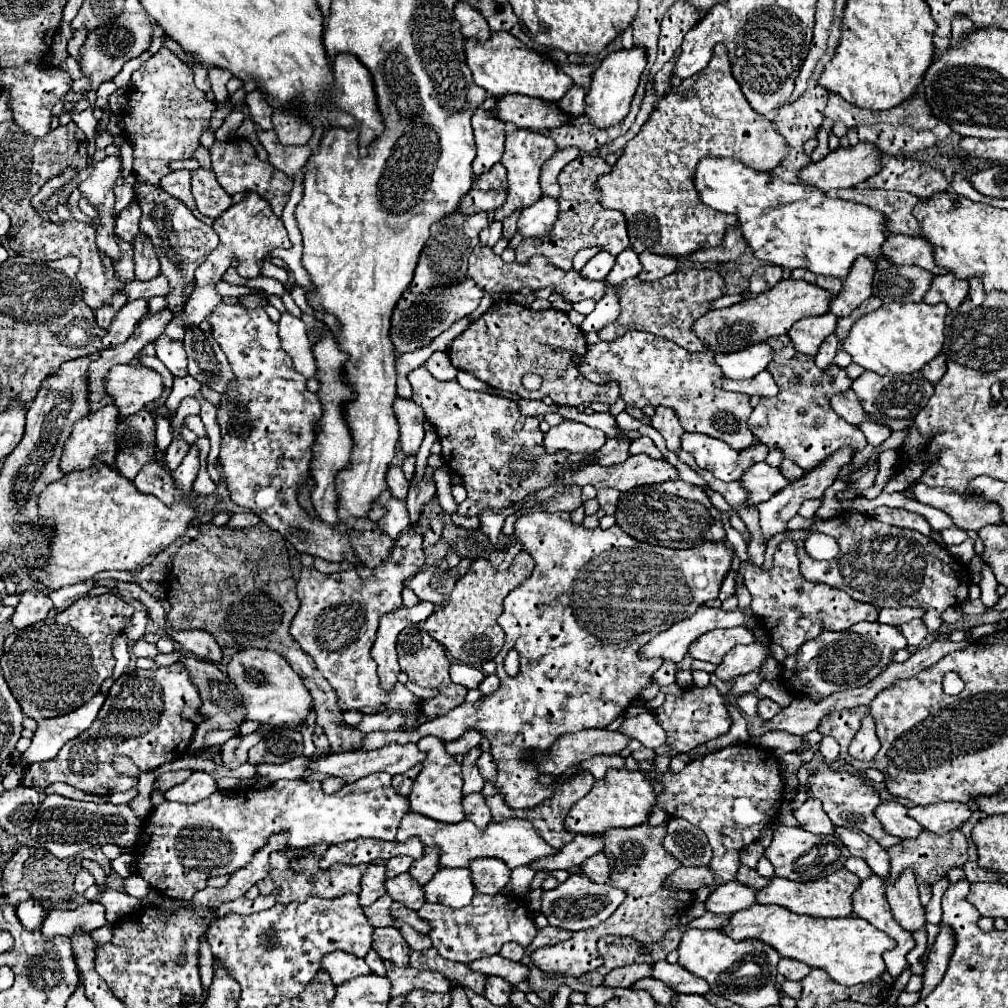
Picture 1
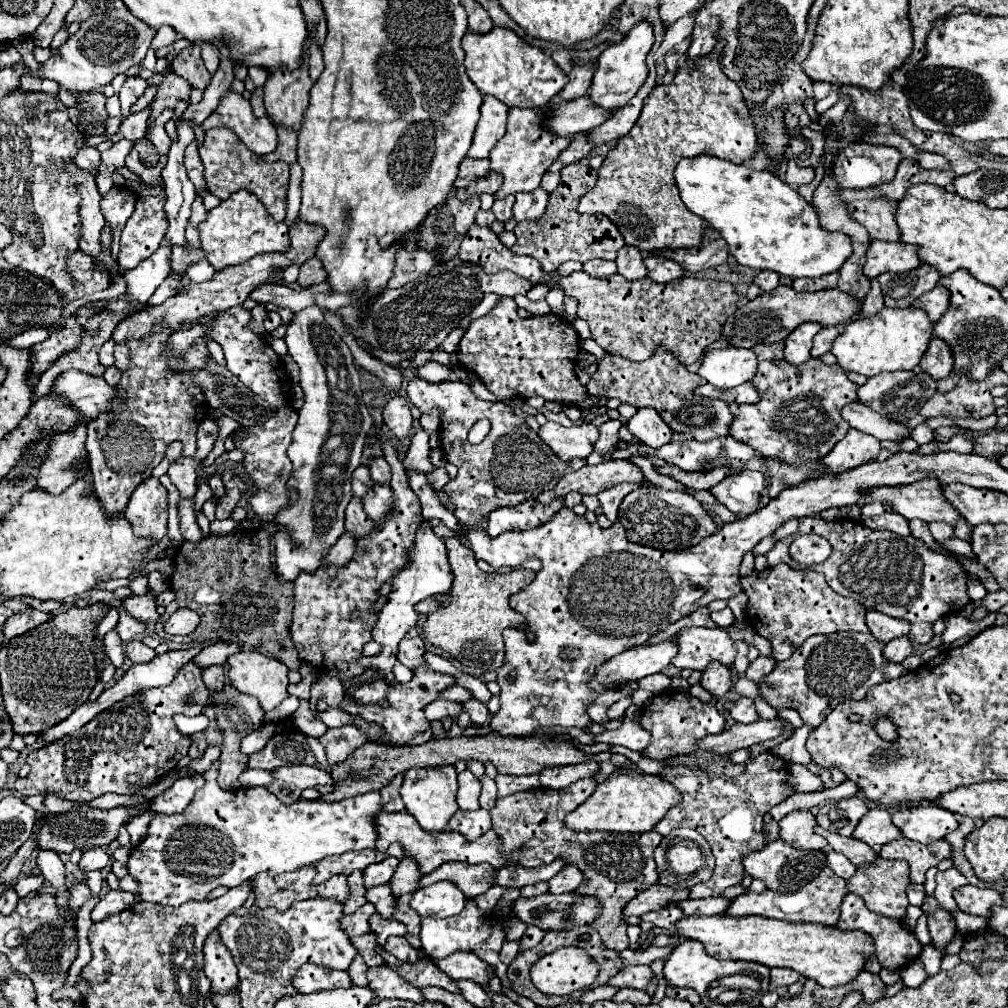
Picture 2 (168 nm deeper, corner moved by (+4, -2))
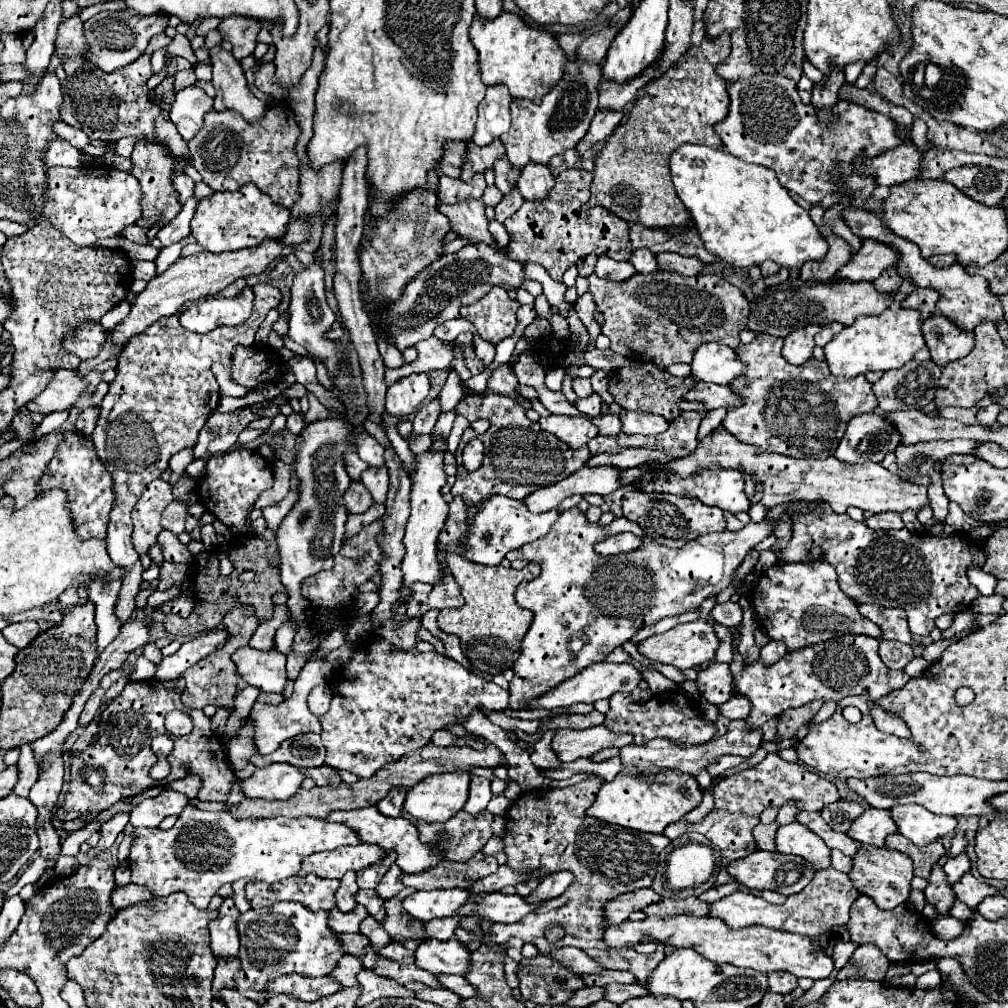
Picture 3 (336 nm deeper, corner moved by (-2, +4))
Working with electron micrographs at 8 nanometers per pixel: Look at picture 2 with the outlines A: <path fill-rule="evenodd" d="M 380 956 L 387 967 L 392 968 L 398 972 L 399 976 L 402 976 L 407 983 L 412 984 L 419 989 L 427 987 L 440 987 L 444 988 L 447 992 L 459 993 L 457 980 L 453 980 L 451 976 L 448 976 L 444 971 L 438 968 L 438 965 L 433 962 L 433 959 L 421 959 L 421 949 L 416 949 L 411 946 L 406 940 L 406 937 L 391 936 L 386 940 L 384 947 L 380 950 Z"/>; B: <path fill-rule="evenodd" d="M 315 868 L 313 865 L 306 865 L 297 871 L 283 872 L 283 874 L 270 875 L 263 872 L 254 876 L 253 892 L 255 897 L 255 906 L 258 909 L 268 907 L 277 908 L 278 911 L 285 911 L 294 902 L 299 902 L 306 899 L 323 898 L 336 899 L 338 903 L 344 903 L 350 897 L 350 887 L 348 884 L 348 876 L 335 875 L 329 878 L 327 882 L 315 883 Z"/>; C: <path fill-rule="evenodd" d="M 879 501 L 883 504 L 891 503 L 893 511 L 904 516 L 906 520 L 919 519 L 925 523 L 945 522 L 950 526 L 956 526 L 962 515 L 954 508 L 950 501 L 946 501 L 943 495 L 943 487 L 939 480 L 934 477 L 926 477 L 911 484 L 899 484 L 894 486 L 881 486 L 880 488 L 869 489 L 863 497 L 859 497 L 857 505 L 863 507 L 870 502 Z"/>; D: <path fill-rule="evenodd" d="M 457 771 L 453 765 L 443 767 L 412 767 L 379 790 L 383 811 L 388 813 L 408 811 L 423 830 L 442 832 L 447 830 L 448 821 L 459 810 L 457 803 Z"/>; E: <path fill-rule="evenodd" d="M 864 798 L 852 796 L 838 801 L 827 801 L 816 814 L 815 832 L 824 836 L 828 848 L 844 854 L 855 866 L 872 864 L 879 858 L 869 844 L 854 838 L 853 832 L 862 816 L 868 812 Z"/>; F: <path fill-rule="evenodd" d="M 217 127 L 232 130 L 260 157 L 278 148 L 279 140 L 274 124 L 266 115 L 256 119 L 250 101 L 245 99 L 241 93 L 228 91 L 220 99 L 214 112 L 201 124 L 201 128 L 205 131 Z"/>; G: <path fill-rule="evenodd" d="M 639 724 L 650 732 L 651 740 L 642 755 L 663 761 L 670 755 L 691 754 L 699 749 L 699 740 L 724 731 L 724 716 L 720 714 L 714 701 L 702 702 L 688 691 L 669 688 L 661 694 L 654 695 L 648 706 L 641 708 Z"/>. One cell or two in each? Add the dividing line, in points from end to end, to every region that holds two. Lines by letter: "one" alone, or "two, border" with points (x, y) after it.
A: two, border (382, 948), (404, 962), (420, 959)
B: one
C: one
D: two, border (403, 774), (402, 783), (399, 787), (399, 796), (405, 810)
E: two, border (817, 825), (840, 835), (853, 835)
F: one
G: one

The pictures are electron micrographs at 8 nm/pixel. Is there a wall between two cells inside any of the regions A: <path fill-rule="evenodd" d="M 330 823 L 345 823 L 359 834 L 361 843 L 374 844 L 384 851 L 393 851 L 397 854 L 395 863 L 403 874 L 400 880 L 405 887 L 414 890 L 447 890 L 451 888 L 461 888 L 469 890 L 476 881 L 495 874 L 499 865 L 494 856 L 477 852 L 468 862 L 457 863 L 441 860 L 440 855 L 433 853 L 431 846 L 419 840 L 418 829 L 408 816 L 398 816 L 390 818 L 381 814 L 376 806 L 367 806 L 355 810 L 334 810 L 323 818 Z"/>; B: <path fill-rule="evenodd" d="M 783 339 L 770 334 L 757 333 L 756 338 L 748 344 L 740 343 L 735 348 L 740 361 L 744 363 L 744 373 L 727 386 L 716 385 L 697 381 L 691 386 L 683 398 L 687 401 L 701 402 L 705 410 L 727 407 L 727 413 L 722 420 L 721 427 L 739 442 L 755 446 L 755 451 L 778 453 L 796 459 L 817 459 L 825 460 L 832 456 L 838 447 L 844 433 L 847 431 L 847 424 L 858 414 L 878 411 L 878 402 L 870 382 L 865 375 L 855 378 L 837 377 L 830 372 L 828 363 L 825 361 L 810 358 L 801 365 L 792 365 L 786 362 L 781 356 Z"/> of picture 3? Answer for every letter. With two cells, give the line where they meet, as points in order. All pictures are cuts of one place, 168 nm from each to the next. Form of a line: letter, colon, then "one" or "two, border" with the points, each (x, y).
A: two, border (441, 861), (421, 871), (403, 873)
B: two, border (729, 385), (729, 388), (742, 400), (739, 405), (728, 409)

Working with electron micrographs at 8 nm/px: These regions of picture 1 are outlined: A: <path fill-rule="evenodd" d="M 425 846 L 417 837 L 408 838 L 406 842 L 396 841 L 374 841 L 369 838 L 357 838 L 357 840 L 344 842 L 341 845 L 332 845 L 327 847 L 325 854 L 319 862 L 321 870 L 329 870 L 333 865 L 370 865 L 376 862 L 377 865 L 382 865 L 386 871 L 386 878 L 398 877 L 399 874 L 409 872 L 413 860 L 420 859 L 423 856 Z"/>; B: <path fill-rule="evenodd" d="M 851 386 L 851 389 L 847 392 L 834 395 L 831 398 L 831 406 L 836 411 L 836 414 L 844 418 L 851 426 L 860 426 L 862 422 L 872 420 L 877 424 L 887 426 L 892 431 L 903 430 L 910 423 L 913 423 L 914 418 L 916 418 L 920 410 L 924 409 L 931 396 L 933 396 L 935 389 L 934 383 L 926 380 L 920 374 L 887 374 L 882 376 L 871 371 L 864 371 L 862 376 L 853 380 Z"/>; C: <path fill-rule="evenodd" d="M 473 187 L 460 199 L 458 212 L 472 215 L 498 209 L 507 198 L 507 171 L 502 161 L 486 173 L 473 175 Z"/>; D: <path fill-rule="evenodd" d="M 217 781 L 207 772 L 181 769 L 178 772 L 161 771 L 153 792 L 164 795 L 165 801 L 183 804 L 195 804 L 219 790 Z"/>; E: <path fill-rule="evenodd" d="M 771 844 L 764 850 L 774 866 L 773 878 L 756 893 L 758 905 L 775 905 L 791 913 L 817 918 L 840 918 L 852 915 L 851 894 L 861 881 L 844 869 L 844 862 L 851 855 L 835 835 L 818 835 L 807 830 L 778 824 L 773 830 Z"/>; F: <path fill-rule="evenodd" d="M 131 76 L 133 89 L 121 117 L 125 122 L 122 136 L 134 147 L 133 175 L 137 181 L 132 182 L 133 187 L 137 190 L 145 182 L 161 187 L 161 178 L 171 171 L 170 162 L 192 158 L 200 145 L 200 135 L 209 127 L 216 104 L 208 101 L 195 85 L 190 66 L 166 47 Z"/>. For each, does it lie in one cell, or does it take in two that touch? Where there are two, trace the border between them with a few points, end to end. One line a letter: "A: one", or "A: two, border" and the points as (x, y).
A: two, border (413, 859), (406, 855), (396, 855), (387, 859), (378, 858), (375, 861)
B: two, border (851, 389), (859, 399), (863, 409), (872, 419)
C: two, border (473, 187), (477, 186), (482, 190), (506, 189)
D: two, border (192, 770), (185, 779), (170, 787), (163, 794)
E: two, border (843, 868), (841, 867), (826, 877), (807, 882), (787, 880), (775, 875)
F: one

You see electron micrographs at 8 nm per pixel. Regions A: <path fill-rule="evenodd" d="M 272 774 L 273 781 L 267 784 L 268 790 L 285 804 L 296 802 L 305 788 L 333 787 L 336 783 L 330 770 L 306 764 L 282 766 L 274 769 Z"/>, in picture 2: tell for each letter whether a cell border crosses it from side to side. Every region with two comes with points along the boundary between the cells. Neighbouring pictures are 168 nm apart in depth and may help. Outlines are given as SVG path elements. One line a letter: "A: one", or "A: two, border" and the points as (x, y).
A: one

